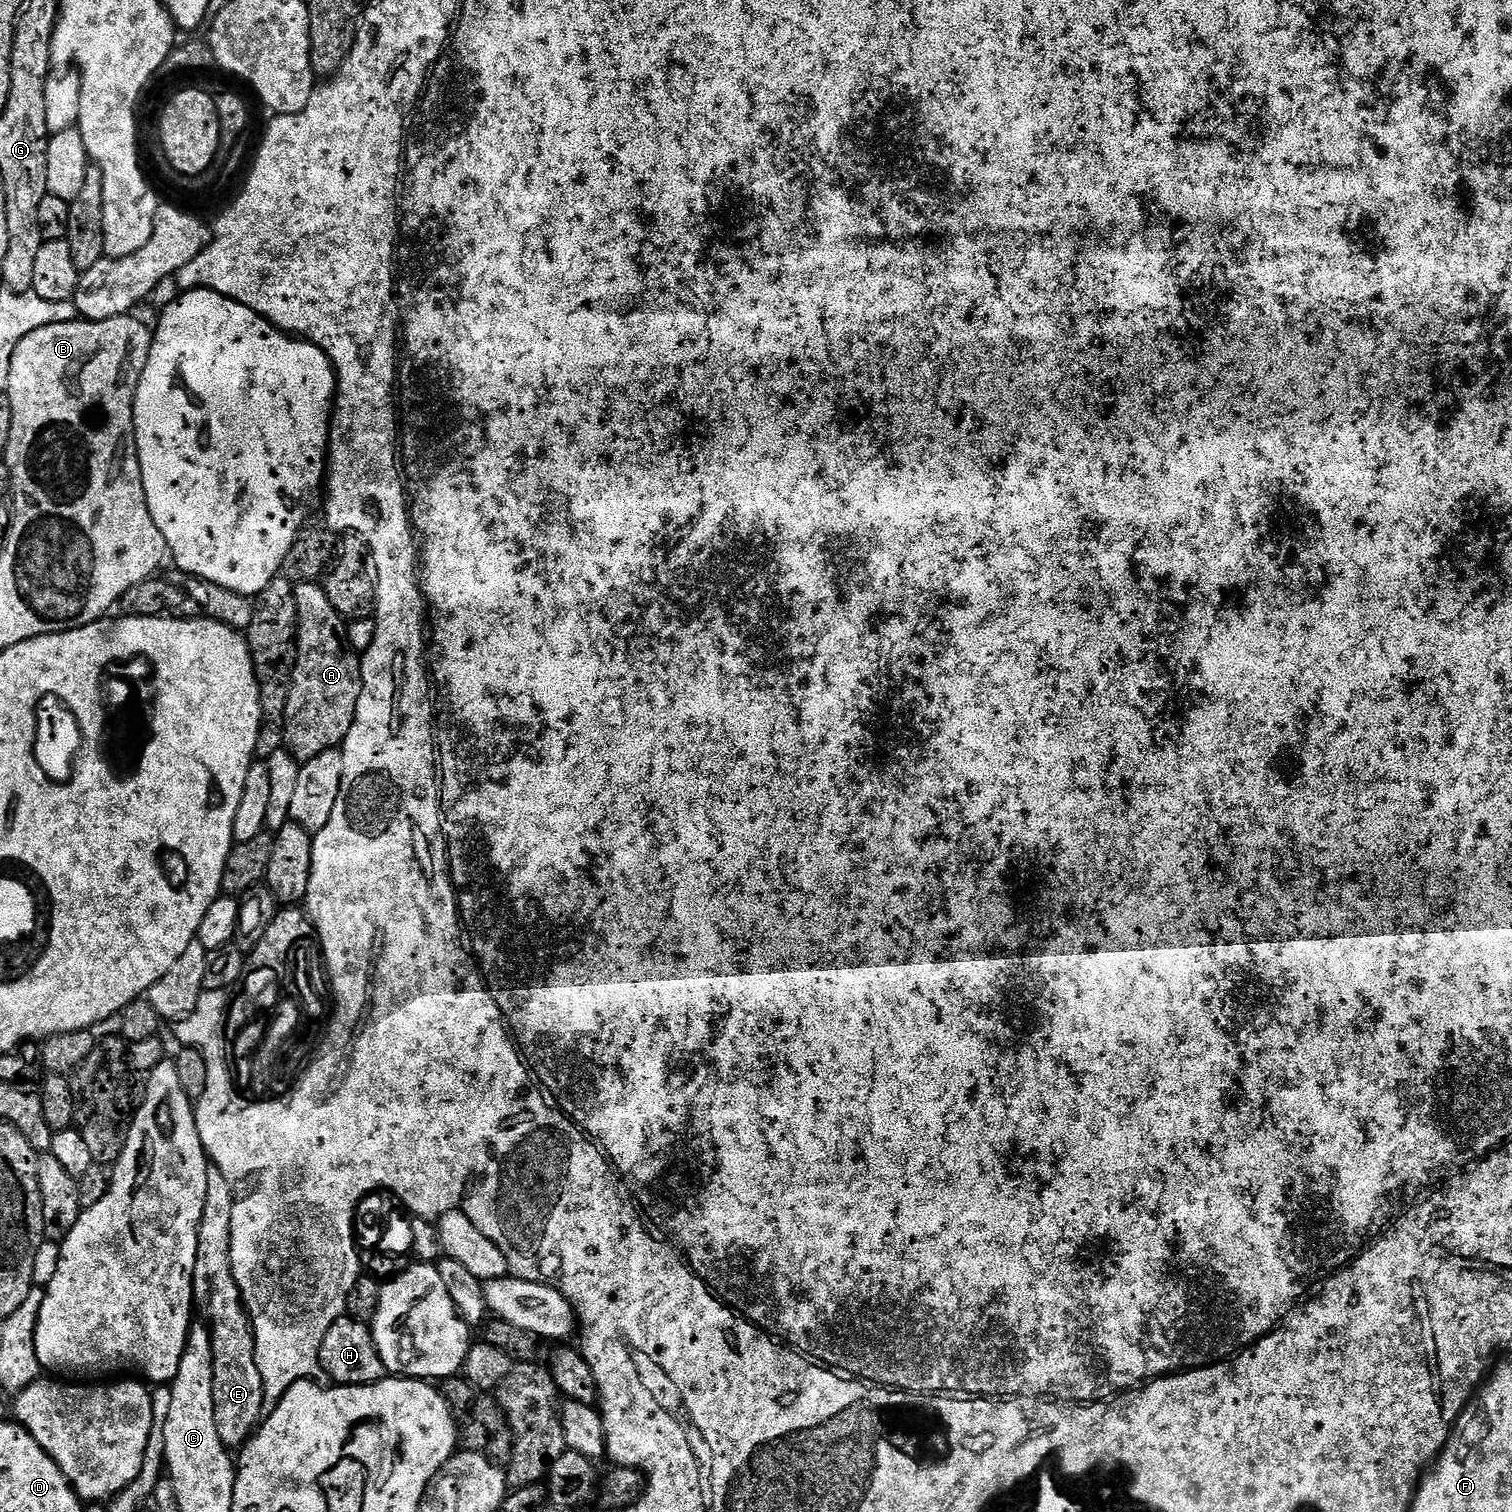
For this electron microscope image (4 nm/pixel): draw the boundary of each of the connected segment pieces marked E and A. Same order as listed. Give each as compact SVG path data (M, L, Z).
M209 1167L206 1206L202 1210L202 1222L198 1226L198 1258L194 1266L194 1296L197 1301L208 1296L208 1305L204 1312L212 1333L212 1353L214 1354L214 1418L218 1422L218 1438L230 1450L239 1449L248 1443L248 1437L261 1423L265 1411L264 1383L262 1374L256 1365L256 1340L252 1337L252 1325L232 1281L232 1263L230 1262L230 1218L234 1210L234 1188L216 1167Z
M297 584L296 601L298 602L298 639L296 642L296 665L292 671L292 685L284 711L283 747L297 760L303 762L318 758L331 748L340 748L358 710L358 698L362 694L361 657L348 641L348 627L343 616L334 610L334 605L320 584Z

